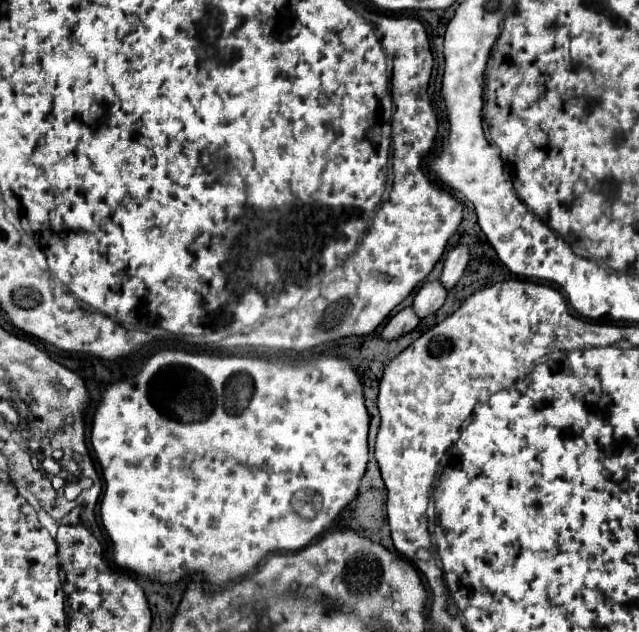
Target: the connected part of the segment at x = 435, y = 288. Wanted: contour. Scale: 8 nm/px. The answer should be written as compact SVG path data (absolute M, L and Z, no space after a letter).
M438 280L422 284L422 288L418 290L418 294L414 298L414 304L412 304L412 308L416 310L416 316L426 318L426 316L434 314L438 308L442 308L442 304L446 300L446 294L448 294L446 288Z

